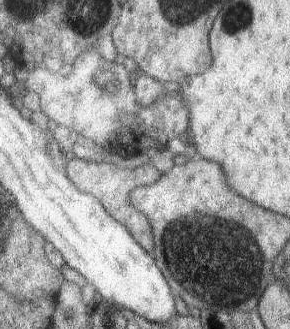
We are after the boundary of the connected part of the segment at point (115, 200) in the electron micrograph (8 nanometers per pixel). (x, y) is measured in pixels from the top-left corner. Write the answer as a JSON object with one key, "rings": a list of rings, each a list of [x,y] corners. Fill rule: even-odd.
{"rings":[[[74,158],[69,164],[68,171],[70,171],[72,180],[78,183],[79,189],[86,191],[88,194],[94,193],[113,217],[120,219],[122,223],[126,223],[134,236],[142,239],[140,243],[152,245],[152,249],[149,250],[155,252],[156,243],[154,243],[153,224],[142,211],[139,211],[131,203],[131,196],[134,190],[138,190],[143,186],[152,186],[156,181],[160,181],[165,173],[162,173],[156,165],[146,165],[146,167],[140,167],[140,169],[120,169],[114,163],[89,161],[81,158]]]}

